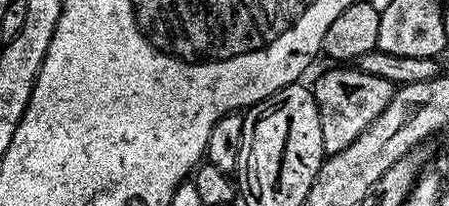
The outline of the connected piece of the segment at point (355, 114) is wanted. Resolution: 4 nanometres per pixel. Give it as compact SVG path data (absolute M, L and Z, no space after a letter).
M326 71L315 83L312 83L314 100L320 113L320 133L322 149L326 155L335 155L342 149L348 149L380 113L392 101L396 90L395 84L384 81L384 77L372 77L368 73L351 71Z

